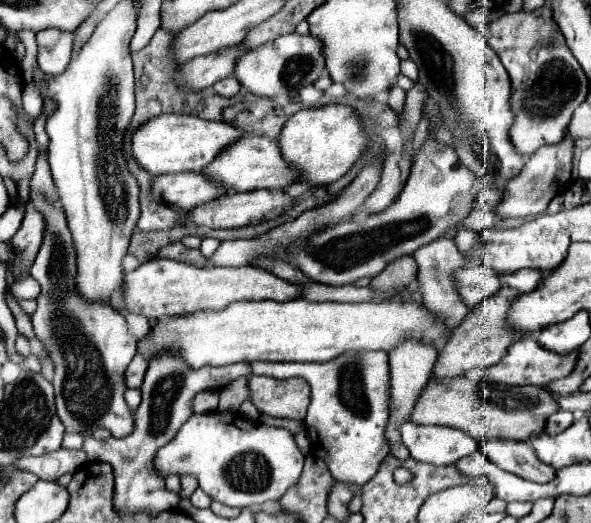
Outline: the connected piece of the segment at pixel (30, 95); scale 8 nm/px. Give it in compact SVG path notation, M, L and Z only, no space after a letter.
M26 84L22 98L24 98L24 112L34 122L42 114L42 98L34 88L34 84Z

